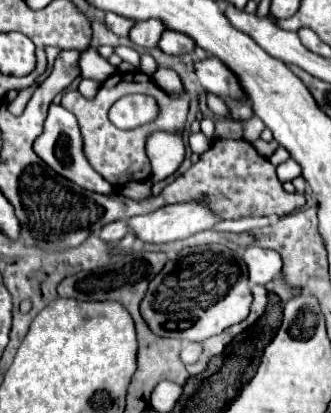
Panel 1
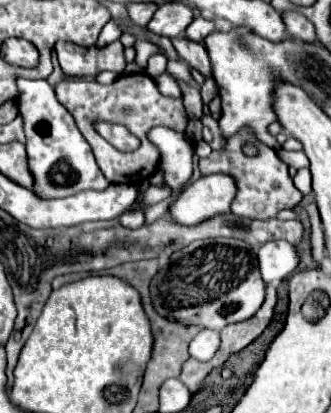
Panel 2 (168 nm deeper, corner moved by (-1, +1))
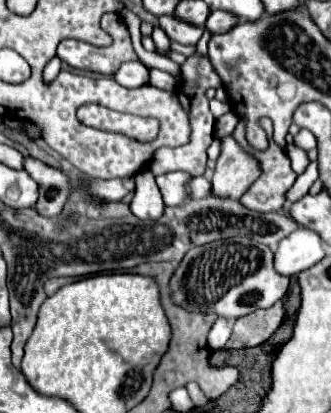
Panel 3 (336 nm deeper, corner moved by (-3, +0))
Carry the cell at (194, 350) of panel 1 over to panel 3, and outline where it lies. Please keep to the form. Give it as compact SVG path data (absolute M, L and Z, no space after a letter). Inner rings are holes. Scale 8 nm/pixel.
M219 317L219 319L215 321L215 325L211 327L211 331L209 331L209 347L211 347L213 351L223 349L225 343L227 343L227 339L231 337L231 329L233 329L233 321Z

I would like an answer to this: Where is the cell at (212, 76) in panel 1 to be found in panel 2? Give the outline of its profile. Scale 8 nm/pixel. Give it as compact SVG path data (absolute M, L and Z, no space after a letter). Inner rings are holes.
M173 38L173 46L187 66L191 66L193 70L199 70L205 78L213 78L213 70L209 66L209 54L203 44L191 42L185 38Z

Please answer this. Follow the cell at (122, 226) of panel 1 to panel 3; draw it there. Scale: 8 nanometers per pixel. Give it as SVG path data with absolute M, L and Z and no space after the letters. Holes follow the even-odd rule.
M151 171L137 173L135 183L137 183L137 189L135 189L135 195L129 203L131 213L139 219L153 219L155 221L155 217L161 217L163 209L165 209L159 187L155 183L155 175Z

